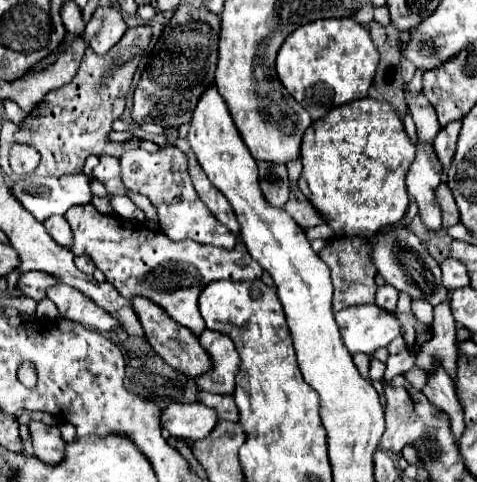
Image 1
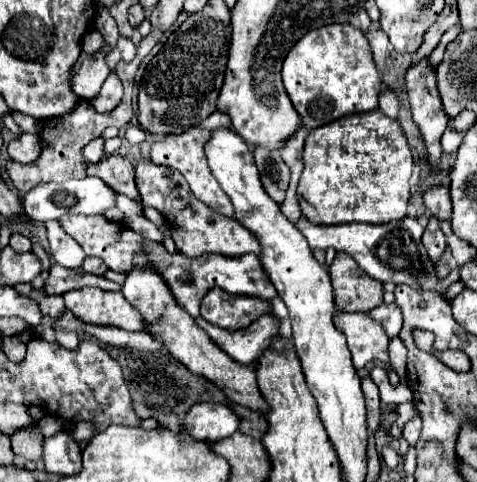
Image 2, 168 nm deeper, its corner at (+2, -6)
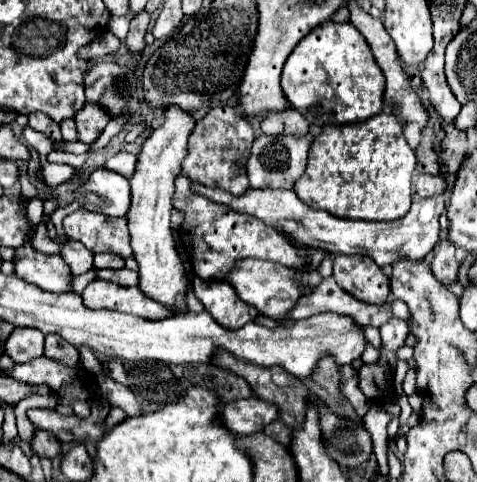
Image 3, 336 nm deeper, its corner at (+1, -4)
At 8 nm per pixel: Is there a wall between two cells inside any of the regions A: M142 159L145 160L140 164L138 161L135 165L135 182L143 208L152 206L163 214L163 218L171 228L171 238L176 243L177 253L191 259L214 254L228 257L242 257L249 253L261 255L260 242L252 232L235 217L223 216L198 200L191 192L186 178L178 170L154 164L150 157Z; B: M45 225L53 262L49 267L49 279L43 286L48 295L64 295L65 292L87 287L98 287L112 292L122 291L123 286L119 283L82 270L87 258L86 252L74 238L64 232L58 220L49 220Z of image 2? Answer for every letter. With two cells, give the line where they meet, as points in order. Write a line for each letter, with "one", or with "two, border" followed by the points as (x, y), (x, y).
A: one
B: two, border (53, 263), (58, 263), (64, 267), (81, 268)

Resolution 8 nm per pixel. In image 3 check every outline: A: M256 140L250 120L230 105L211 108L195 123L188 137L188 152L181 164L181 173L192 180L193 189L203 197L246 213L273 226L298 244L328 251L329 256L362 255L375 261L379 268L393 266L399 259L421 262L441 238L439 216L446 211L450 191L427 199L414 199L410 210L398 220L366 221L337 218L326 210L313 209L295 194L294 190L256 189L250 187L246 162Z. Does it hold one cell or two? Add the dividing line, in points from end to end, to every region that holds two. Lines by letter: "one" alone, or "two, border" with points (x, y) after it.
A: two, border (192, 182), (195, 181), (208, 187), (221, 188), (231, 194), (240, 194), (250, 187)

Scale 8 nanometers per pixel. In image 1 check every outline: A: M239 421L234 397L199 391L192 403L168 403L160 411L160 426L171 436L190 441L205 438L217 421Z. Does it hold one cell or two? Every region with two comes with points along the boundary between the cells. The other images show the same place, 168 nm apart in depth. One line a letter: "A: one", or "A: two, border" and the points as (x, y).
A: two, border (194, 401), (211, 407), (215, 412), (217, 420)

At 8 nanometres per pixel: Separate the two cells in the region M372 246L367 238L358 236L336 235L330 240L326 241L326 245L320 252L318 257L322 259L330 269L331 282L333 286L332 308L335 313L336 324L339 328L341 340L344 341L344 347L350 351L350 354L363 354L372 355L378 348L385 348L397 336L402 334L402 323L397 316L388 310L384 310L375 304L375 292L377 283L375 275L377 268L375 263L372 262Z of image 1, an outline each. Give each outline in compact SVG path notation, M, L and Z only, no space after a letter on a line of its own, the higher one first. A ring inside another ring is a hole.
M336 235L326 241L326 245L318 257L322 259L330 269L333 286L332 308L334 313L352 306L375 303L377 283L375 275L377 268L372 262L372 246L367 238L358 236Z
M375 303L339 310L335 320L344 347L351 355L359 352L372 355L402 334L398 317Z

